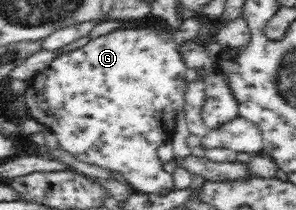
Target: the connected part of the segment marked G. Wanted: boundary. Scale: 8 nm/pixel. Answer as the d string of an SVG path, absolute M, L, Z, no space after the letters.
M199 16L199 19L189 19L181 22L180 27L173 28L172 31L166 32L164 30L156 29L155 27L151 28L122 28L107 35L102 35L101 37L96 37L92 39L88 45L84 45L81 49L76 49L65 53L63 55L55 58L48 67L43 69L41 72L38 72L37 75L32 77L29 81L28 90L24 94L25 106L28 111L28 115L31 119L34 119L48 130L50 130L58 140L59 147L70 155L74 156L76 159L81 162L86 162L92 165L99 165L104 169L109 170L110 172L116 172L128 182L128 184L138 193L158 193L162 189L172 189L174 186L172 174L166 172L162 168L162 161L158 156L156 150L162 143L166 141L171 141L176 131L176 119L180 112L183 112L183 107L185 106L185 91L189 82L185 78L185 73L188 67L186 67L186 62L181 55L178 55L178 50L180 47L188 44L189 41L193 41L197 34L196 32L201 28L205 31L210 22Z

